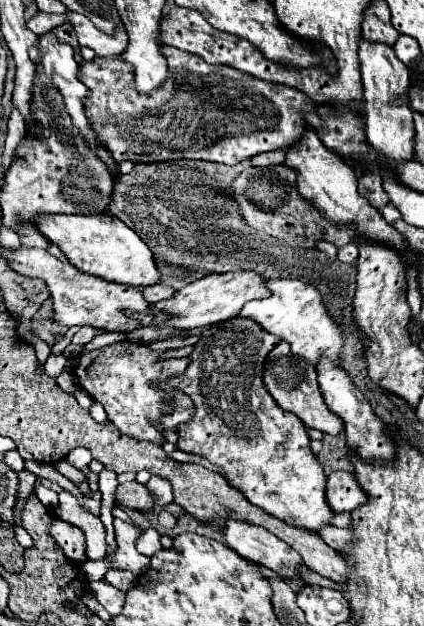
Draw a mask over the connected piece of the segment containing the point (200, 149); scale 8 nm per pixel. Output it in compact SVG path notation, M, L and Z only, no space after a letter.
M163 46L161 48L161 54L165 56L167 64L169 64L169 74L167 74L167 80L165 84L161 84L159 90L153 90L149 94L143 94L137 90L135 86L135 76L133 76L133 64L121 60L121 56L105 56L105 58L99 58L95 56L93 62L83 62L81 68L79 68L79 80L85 82L85 86L89 88L89 96L87 100L83 102L85 106L85 114L87 114L87 120L89 124L93 126L93 132L95 132L95 138L99 140L101 146L105 146L105 150L111 154L111 158L121 164L123 160L131 160L135 164L153 164L153 162L169 162L169 160L211 160L211 162L221 162L221 164L229 164L229 166L235 166L243 160L249 160L261 152L269 152L269 150L279 150L279 148L289 148L295 140L301 138L301 134L309 128L305 124L305 120L301 118L301 112L309 112L309 110L317 110L319 114L331 114L339 108L317 108L313 102L305 102L303 100L303 92L297 92L289 86L273 86L269 82L263 82L263 80L253 80L253 76L245 76L243 72L235 72L233 68L229 66L211 66L211 64L205 64L205 60L201 60L199 56L189 56L189 52L179 52L179 48L169 48L169 46Z

